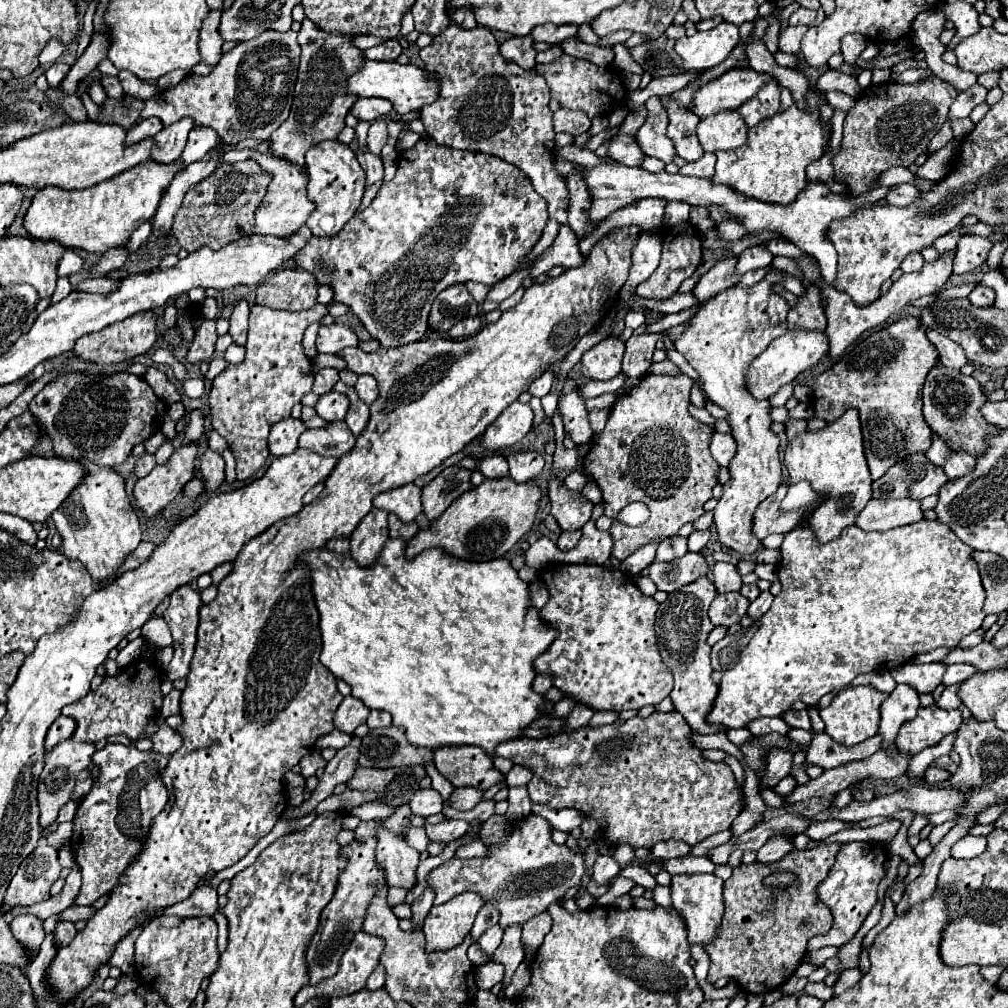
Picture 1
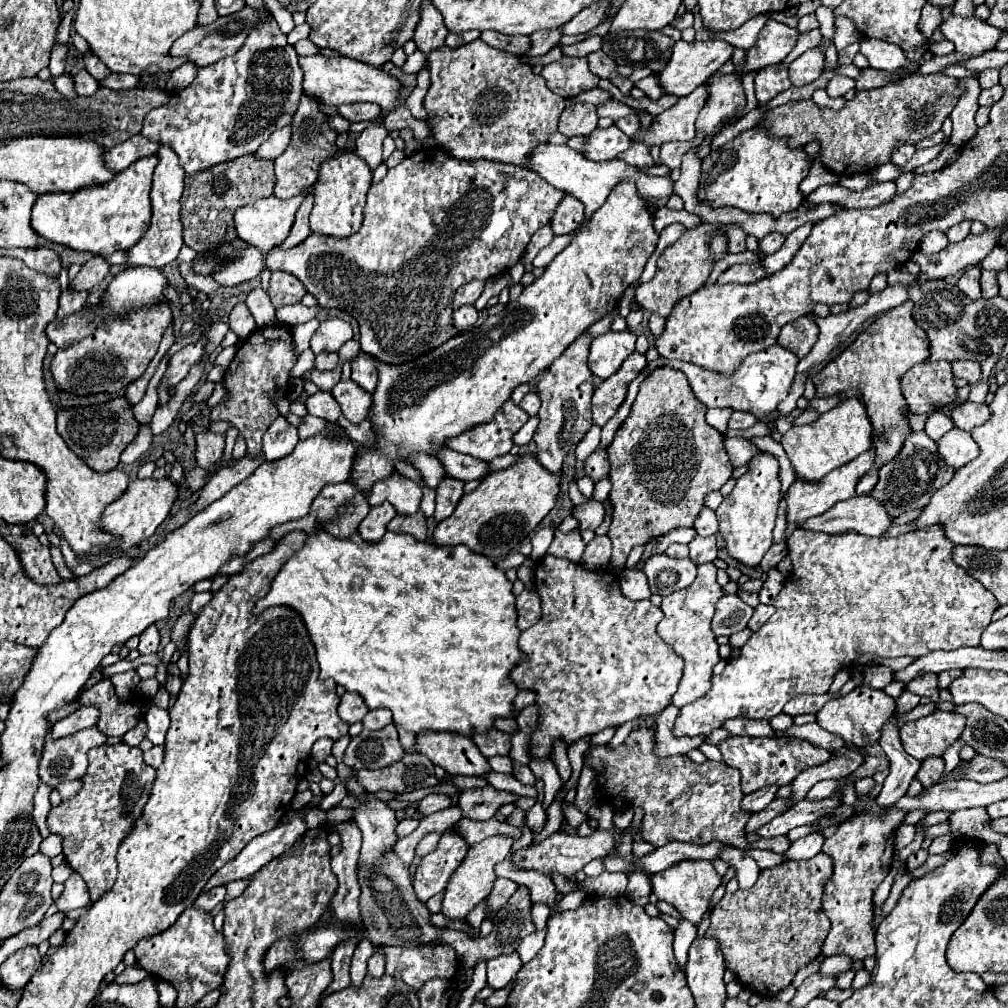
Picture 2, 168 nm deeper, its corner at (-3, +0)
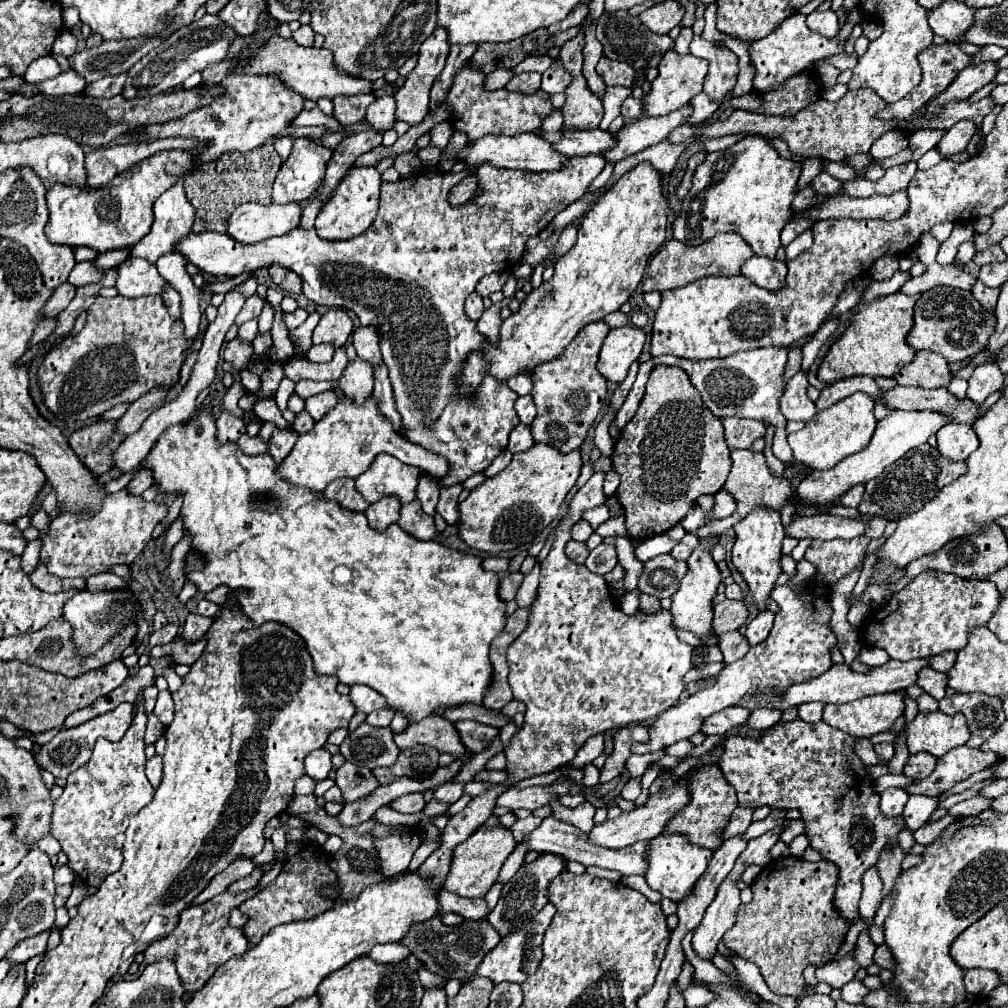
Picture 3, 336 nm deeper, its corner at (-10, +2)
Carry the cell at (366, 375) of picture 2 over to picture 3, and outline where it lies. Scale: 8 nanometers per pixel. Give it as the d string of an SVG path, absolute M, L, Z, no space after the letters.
M357 327L353 331L353 345L361 359L371 363L373 367L379 367L383 359L379 353L379 335L375 333L375 327Z

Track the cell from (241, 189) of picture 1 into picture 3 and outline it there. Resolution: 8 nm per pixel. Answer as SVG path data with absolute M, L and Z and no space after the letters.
M265 143L263 147L257 147L255 151L247 151L247 155L221 155L219 159L211 163L203 163L195 167L191 173L185 175L185 195L189 203L195 207L195 223L193 231L215 231L225 233L227 231L227 219L235 207L243 203L271 203L271 187L275 181L275 175L281 167L281 159L271 143Z

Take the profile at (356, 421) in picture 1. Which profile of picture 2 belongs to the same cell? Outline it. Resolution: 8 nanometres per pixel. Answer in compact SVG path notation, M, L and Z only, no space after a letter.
M340 381L332 389L332 395L340 403L342 415L350 423L362 423L366 419L368 409L372 405L372 395L364 393L364 389L360 389L360 385L356 385L354 381Z

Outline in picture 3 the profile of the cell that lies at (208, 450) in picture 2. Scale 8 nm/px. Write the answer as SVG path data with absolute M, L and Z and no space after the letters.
M221 411L221 415L217 417L217 439L221 443L231 443L237 441L243 433L245 433L243 419L229 411Z

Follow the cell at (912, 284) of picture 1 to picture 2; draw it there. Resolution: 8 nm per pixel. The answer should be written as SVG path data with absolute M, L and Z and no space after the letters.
M988 229L982 235L968 235L960 243L950 243L940 253L934 253L934 255L916 253L912 259L920 263L920 269L926 275L926 281L946 279L950 275L956 275L958 271L964 271L970 265L980 265L980 261L998 243L1000 233L1002 229Z

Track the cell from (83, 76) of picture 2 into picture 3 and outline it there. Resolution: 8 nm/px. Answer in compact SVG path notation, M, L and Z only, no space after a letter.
M65 71L57 77L51 77L51 79L45 79L45 81L39 81L39 83L25 83L19 91L11 91L11 93L19 93L19 95L37 95L37 93L43 93L43 95L53 95L53 97L61 97L61 95L75 95L79 91L83 91L81 87L85 87L87 83L79 77L79 75L73 75L73 71Z

